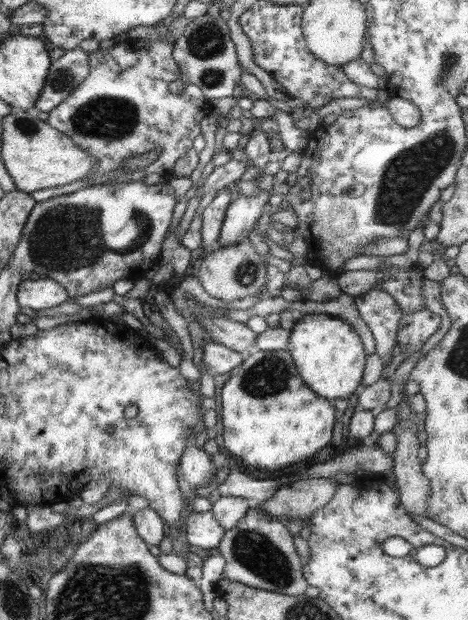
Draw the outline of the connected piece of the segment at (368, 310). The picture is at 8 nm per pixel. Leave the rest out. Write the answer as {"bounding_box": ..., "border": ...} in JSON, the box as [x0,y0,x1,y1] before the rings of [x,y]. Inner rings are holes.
{"bounding_box":[355,288,405,366],"border":[[[372,288],[363,295],[358,295],[355,304],[358,314],[375,339],[376,354],[388,366],[392,360],[392,348],[398,344],[400,320],[405,314],[398,301],[382,289]]]}

